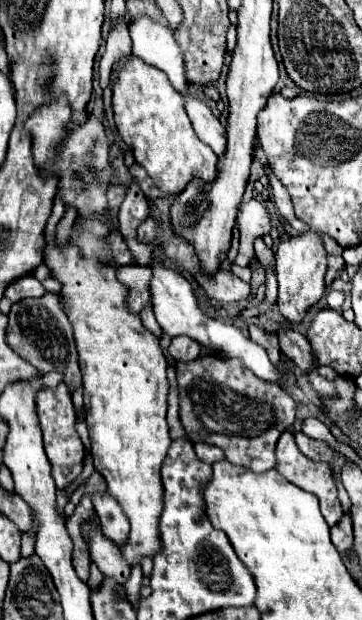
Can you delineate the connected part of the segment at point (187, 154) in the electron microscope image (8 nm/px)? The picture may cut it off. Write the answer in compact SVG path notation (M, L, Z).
M127 54L113 66L117 72L113 80L113 114L119 136L129 148L133 148L135 160L155 180L157 188L169 194L185 190L191 178L201 176L205 180L217 174L217 156L211 146L201 142L185 114L183 98L169 84L165 72L145 64L141 58Z

